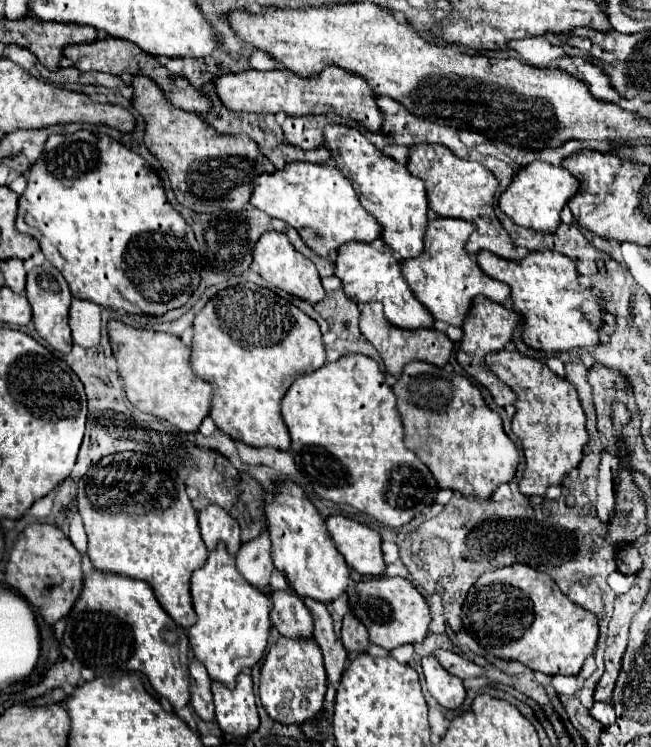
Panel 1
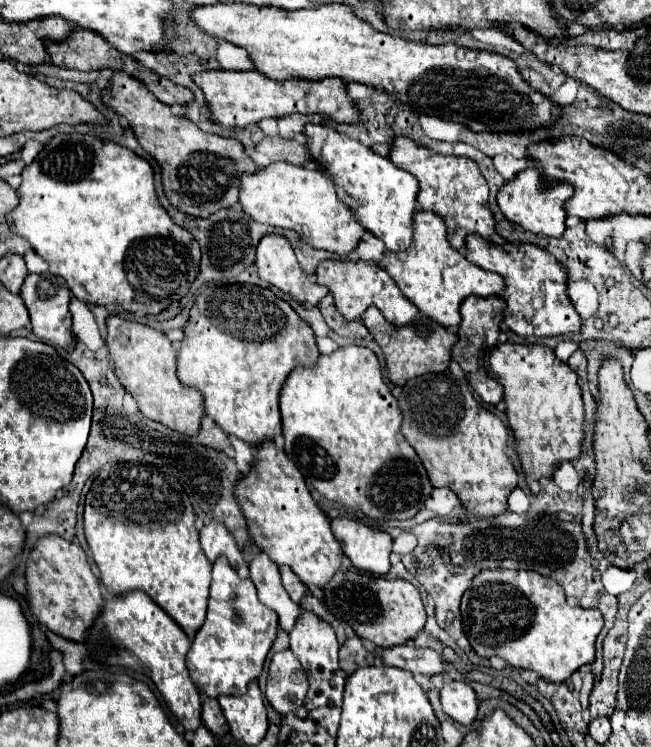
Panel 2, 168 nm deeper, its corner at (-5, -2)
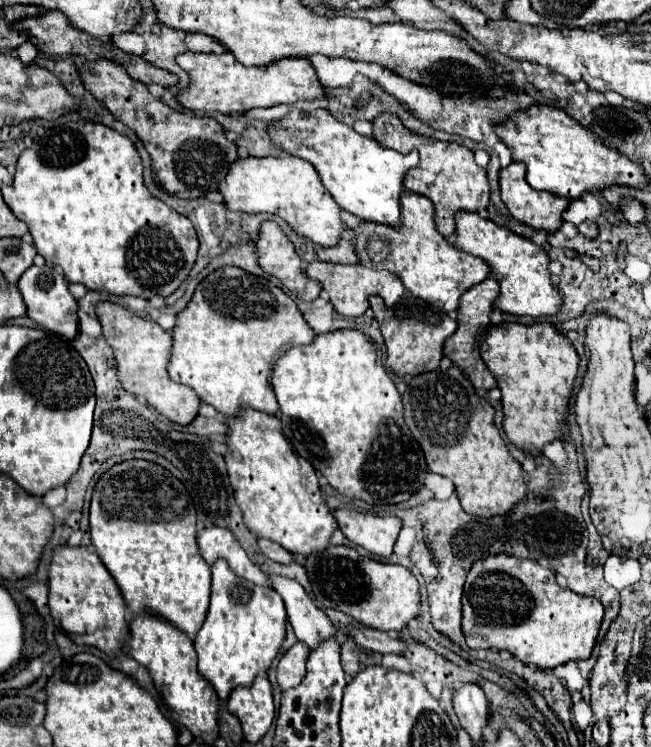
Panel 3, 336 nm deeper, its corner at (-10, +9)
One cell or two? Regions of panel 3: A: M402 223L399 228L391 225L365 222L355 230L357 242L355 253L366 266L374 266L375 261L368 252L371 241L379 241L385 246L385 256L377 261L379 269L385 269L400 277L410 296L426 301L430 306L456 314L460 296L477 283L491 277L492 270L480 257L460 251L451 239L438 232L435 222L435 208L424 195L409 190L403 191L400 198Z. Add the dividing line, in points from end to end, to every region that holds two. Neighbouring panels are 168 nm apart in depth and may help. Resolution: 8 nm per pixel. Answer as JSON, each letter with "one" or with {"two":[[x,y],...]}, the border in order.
{"A":"one"}

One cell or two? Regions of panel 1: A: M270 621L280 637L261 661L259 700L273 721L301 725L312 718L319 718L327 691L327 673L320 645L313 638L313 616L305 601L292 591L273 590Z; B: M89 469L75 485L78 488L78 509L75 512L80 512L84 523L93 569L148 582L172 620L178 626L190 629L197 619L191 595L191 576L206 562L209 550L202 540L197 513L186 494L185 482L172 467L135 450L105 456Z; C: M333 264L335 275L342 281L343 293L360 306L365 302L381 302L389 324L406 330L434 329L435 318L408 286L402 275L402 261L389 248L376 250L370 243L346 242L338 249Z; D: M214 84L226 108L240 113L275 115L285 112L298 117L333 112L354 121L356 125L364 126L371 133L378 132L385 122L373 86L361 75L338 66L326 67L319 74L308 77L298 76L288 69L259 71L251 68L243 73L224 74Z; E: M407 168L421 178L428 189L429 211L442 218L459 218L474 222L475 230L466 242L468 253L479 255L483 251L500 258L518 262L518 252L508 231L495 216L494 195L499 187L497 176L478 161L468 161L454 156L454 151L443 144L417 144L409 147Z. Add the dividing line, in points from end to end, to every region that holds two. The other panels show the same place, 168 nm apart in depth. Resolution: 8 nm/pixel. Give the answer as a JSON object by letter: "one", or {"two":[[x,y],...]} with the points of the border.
{"A":{"two":[[280,635],[296,636],[312,637]]},"B":"one","C":"one","D":"one","E":"one"}

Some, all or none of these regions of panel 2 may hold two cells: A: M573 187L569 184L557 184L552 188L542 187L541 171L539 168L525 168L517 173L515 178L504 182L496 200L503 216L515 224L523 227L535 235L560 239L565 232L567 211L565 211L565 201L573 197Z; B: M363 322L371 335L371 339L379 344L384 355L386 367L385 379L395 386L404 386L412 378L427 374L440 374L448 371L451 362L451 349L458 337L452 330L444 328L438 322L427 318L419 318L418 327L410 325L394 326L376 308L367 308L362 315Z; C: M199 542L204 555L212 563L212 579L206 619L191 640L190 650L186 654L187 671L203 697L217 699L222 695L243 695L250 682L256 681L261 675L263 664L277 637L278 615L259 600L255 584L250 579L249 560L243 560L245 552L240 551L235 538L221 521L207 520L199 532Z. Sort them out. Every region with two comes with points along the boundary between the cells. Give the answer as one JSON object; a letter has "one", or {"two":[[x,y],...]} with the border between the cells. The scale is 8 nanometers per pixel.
{"A":"one","B":"one","C":{"two":[[213,563],[220,555],[223,555],[240,578],[249,578]]}}

